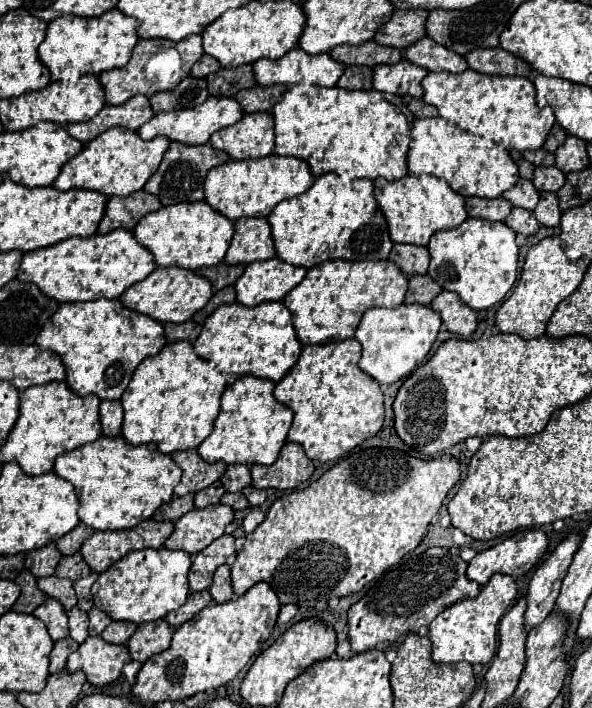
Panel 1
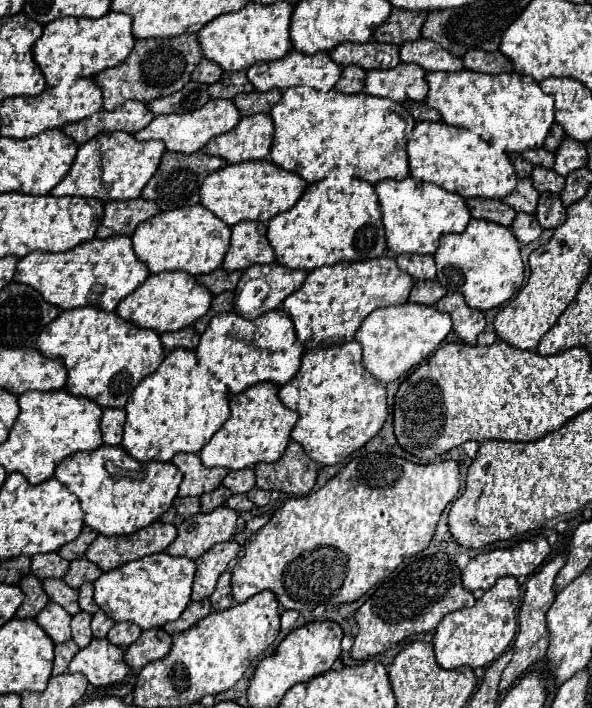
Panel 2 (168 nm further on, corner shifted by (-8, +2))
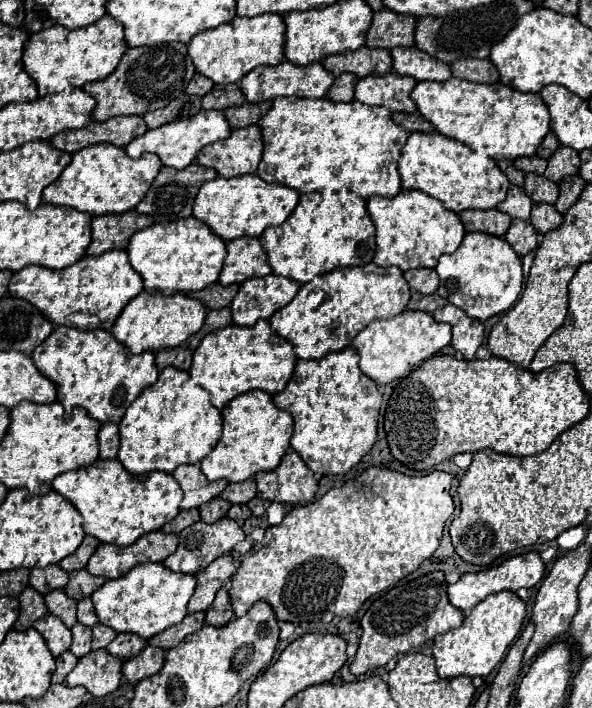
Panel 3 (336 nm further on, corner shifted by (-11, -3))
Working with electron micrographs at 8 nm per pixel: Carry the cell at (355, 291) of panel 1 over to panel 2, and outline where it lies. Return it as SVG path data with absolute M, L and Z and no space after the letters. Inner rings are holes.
M381 256L365 262L343 262L311 270L301 290L285 298L281 308L291 316L297 338L305 350L325 348L353 340L355 332L371 310L391 304L405 304L411 288L413 278L397 268L395 258Z

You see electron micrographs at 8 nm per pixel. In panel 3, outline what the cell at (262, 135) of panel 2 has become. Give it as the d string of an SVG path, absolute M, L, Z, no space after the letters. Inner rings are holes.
M260 127L234 129L228 139L206 145L198 155L196 163L212 167L220 177L238 177L254 173L262 157L262 133Z

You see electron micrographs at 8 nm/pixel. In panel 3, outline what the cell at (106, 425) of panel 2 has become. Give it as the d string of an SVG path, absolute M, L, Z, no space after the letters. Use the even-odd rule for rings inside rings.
M104 423L98 431L98 441L100 441L100 459L114 459L118 453L118 425Z

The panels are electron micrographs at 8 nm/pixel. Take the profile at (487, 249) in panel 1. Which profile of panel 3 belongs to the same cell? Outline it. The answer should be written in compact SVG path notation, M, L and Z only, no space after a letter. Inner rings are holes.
M466 233L454 253L440 257L436 271L440 275L438 295L460 307L468 317L480 321L486 321L510 309L522 289L520 257L514 253L506 239L484 233Z

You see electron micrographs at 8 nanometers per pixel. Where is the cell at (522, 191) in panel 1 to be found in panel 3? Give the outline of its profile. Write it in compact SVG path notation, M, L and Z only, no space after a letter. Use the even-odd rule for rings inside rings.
M510 187L506 199L496 205L498 211L508 213L512 219L522 219L522 221L530 219L530 207L532 207L532 199L528 199L522 187Z

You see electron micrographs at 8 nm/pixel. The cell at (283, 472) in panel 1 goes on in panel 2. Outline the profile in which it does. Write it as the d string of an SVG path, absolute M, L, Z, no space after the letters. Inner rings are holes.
M289 442L281 460L275 464L261 462L255 466L257 488L279 490L291 496L305 496L315 486L317 470L319 464L313 462L305 450L301 450L301 444Z

